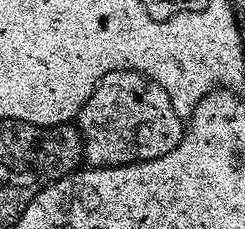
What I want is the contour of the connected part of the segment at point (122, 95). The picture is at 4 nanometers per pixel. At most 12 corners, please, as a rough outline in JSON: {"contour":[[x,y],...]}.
{"contour":[[145,75],[103,76],[77,113],[84,161],[167,156],[183,119]]}

